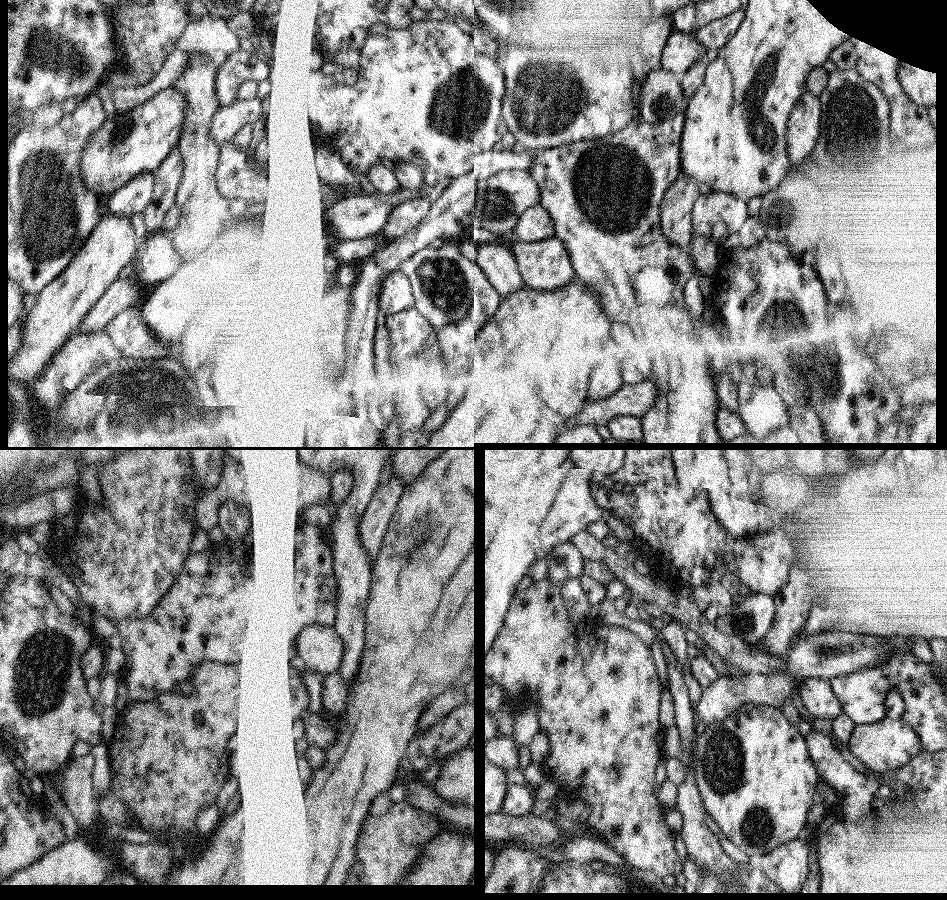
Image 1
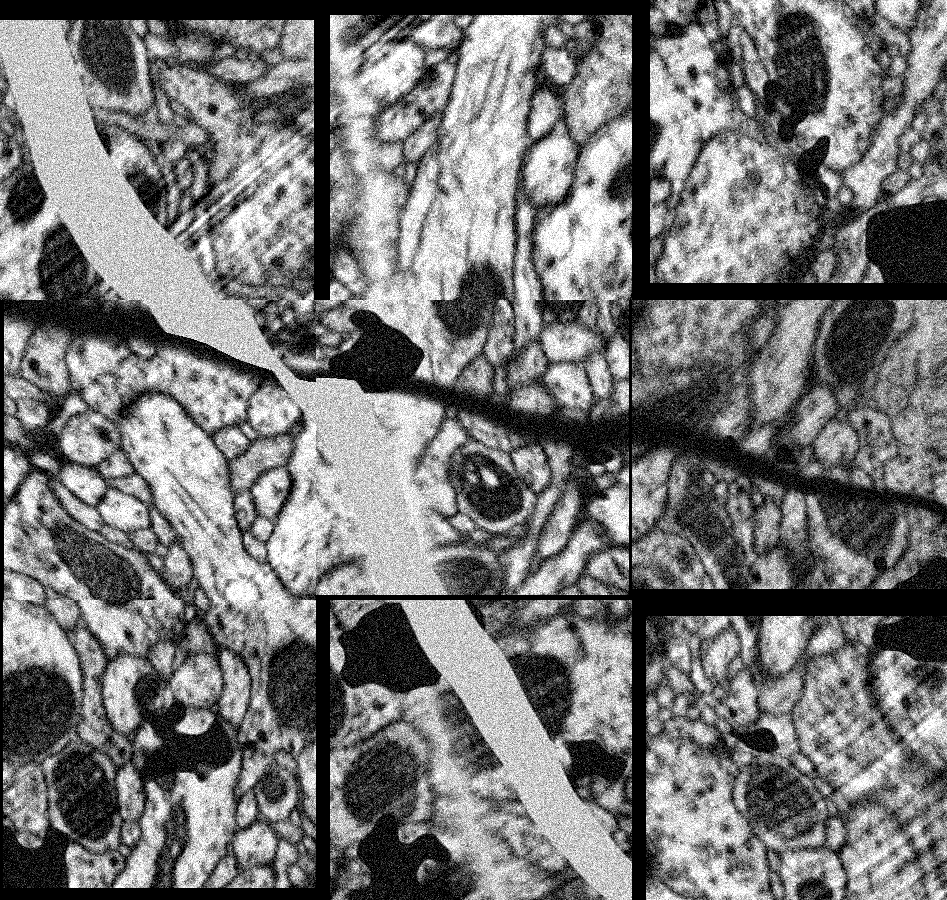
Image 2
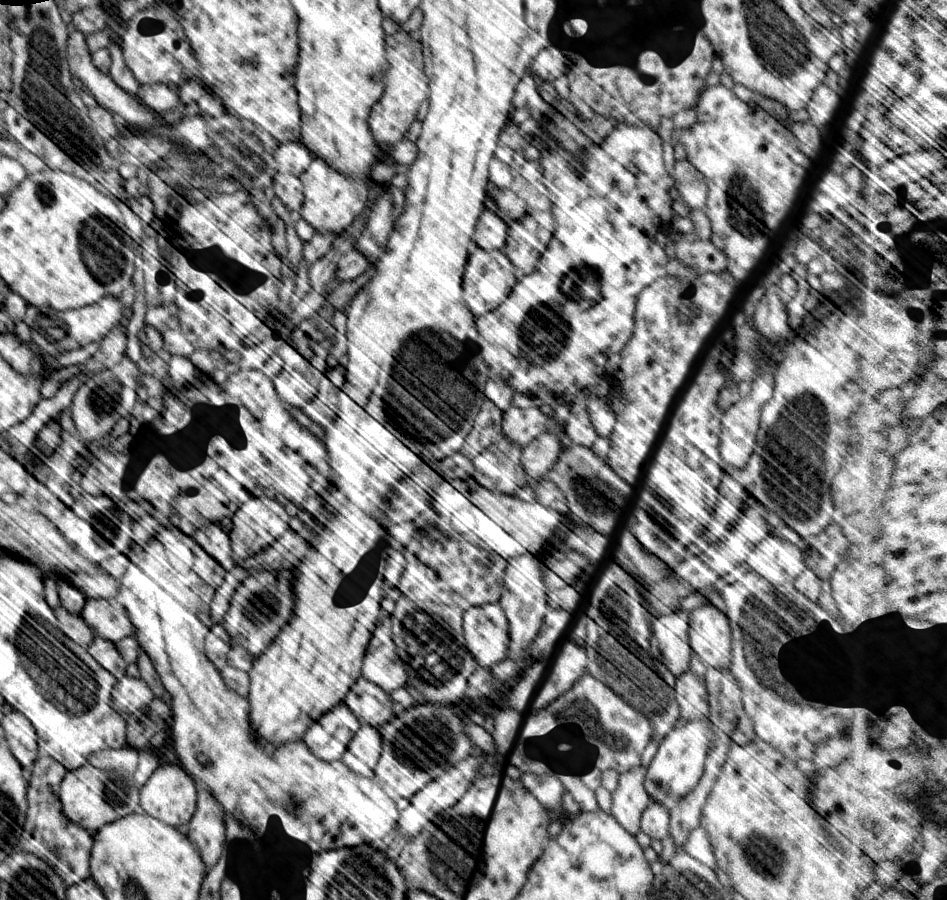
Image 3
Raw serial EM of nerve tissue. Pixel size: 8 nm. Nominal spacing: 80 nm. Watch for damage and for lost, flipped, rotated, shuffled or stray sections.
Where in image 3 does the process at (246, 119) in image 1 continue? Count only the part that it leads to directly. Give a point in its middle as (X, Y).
(631, 800)

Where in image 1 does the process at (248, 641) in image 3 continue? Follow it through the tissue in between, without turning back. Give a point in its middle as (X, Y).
(605, 378)

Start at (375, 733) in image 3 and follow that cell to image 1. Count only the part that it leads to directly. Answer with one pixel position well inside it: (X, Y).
(533, 224)

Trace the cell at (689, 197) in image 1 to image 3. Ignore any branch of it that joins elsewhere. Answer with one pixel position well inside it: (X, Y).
(207, 829)

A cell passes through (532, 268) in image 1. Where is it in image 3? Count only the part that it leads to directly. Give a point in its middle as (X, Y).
(328, 738)

